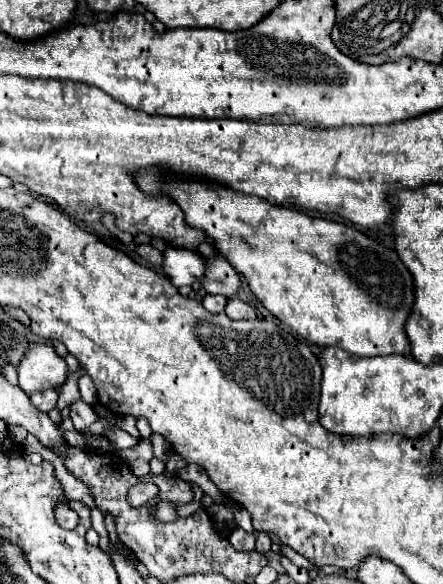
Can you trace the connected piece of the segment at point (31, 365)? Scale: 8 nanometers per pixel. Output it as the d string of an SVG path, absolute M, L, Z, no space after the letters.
M39 342L29 344L23 360L17 366L17 380L19 388L25 394L33 394L47 388L57 388L65 382L67 364L63 358L57 356L51 344Z

